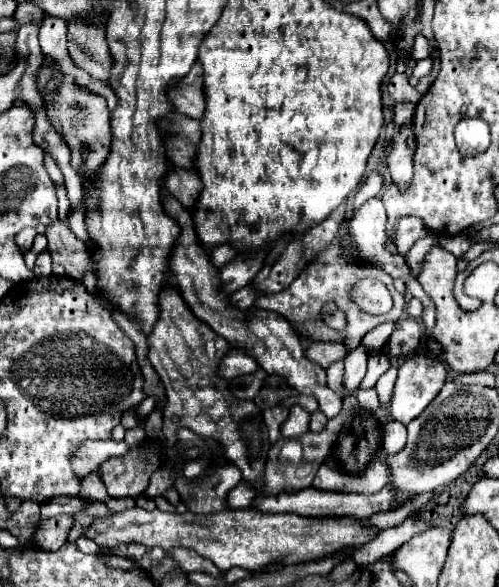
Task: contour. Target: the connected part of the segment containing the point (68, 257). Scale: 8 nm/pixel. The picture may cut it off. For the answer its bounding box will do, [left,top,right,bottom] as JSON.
[47,221,95,281]

